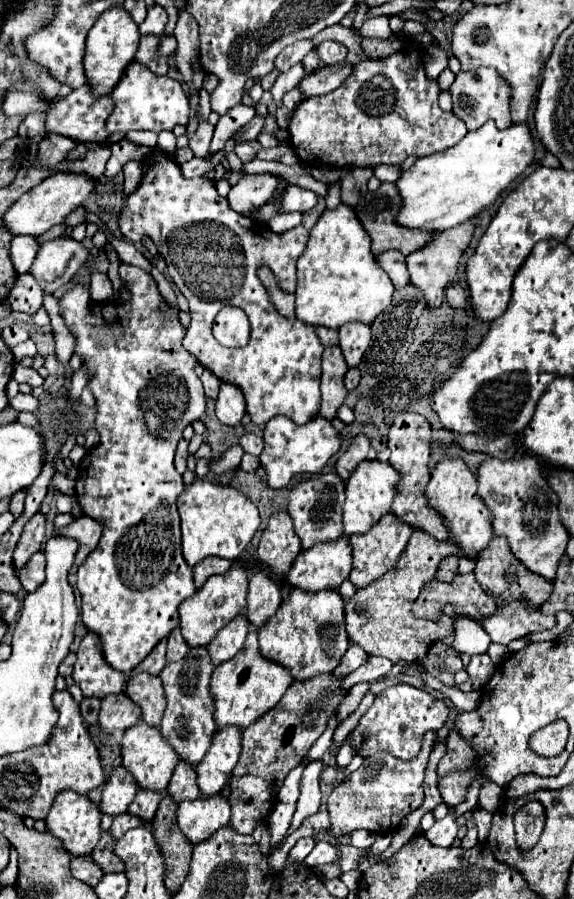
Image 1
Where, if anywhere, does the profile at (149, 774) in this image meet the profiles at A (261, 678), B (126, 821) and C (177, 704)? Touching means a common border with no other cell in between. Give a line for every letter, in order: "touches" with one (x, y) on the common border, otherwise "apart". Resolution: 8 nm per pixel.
A: apart
B: apart
C: touches (168, 742)

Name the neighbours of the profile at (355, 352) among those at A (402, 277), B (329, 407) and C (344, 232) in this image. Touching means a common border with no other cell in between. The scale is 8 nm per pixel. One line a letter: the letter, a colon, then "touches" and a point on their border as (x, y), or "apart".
A: apart
B: touches (343, 356)
C: touches (355, 320)

